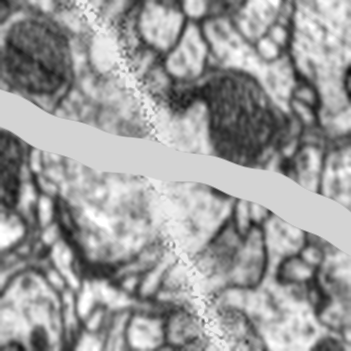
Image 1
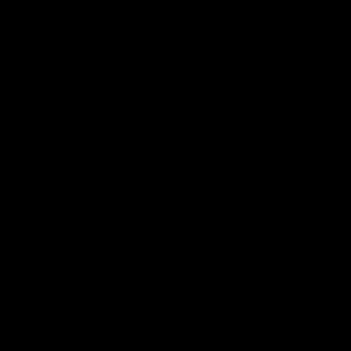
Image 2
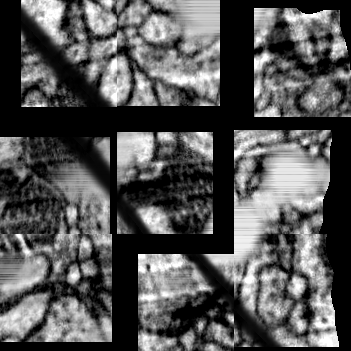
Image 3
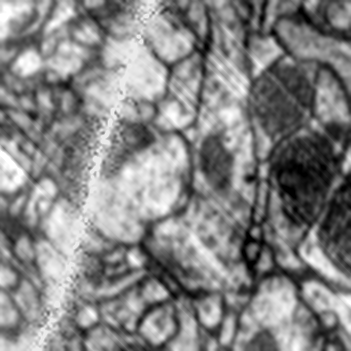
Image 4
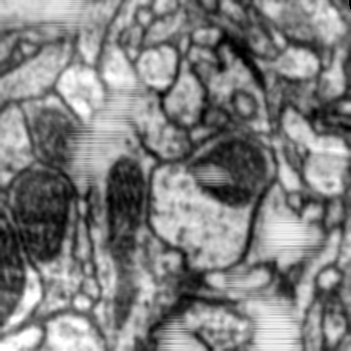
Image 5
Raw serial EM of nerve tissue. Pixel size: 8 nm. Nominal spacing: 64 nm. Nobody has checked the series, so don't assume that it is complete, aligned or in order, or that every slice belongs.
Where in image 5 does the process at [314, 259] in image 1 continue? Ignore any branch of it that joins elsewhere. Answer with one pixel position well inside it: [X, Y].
[327, 281]

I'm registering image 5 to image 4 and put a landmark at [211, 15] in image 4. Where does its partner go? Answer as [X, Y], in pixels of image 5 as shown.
[121, 46]

